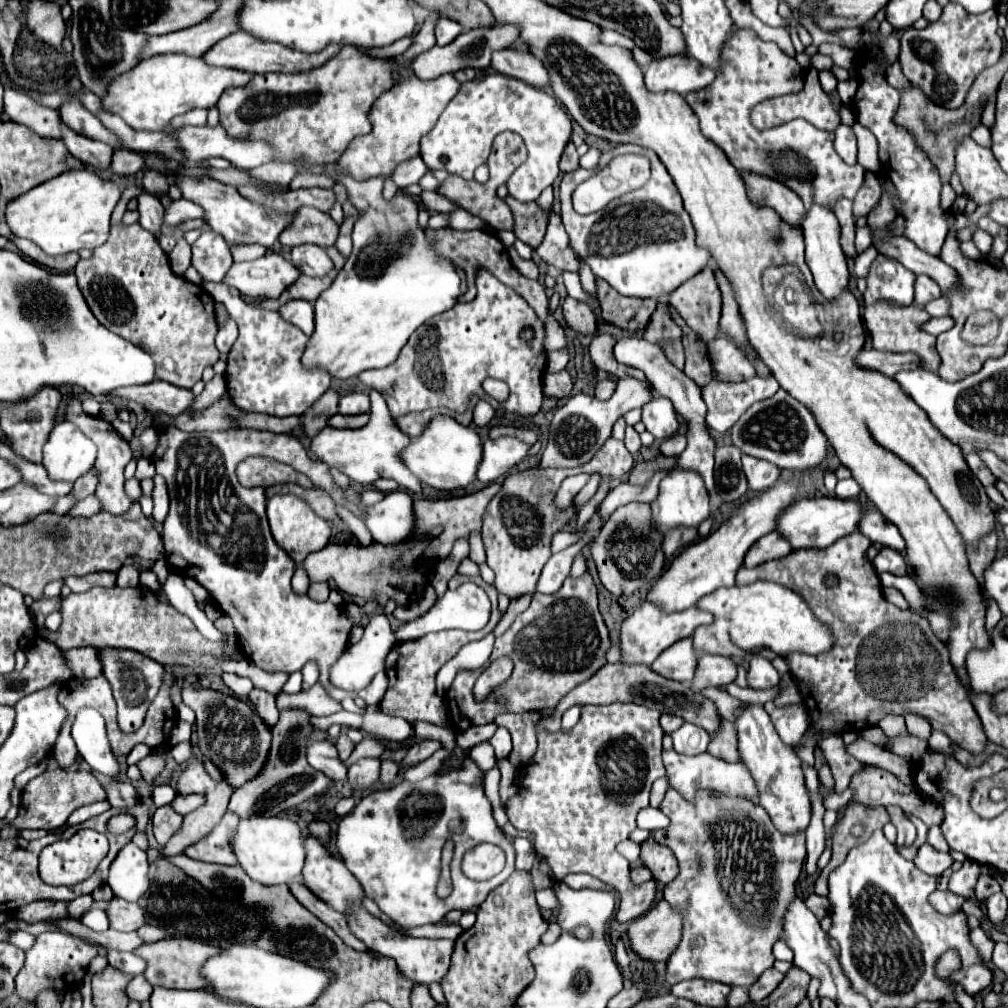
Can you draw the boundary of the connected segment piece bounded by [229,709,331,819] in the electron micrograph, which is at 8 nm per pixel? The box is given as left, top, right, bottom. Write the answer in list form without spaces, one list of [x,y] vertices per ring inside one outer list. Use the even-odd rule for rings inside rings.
[[[297,709],[281,711],[281,717],[277,725],[271,729],[271,733],[273,741],[267,763],[263,765],[257,777],[237,787],[235,793],[231,795],[229,809],[235,811],[241,819],[249,819],[255,815],[279,815],[291,807],[301,807],[303,803],[311,801],[317,793],[325,791],[327,785],[331,783],[331,779],[325,773],[315,771],[305,757],[307,735],[327,735],[325,731],[315,731],[309,725],[309,713]]]

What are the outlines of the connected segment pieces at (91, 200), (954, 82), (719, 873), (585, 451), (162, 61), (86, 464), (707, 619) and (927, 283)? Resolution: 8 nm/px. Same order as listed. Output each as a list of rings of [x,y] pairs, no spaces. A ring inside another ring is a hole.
[[[89,169],[67,171],[67,175],[59,175],[51,181],[45,181],[45,183],[37,185],[31,191],[15,197],[7,205],[5,219],[7,219],[7,225],[9,225],[9,229],[15,237],[33,241],[47,255],[65,255],[65,253],[79,251],[79,249],[95,249],[95,247],[99,247],[107,241],[107,237],[109,237],[109,217],[111,217],[119,199],[121,199],[121,191],[119,191],[115,181],[107,181],[107,179],[99,177],[97,173],[93,173]]]
[[[949,3],[943,15],[931,23],[927,29],[909,27],[901,33],[901,53],[899,63],[903,75],[919,85],[925,95],[947,109],[957,109],[963,105],[967,91],[971,89],[975,77],[995,65],[1003,55],[1003,39],[997,35],[997,11],[985,11],[981,15],[967,13],[959,3]]]
[[[667,789],[659,809],[671,819],[671,825],[653,831],[653,839],[669,847],[679,863],[679,875],[665,885],[663,893],[671,905],[685,907],[683,939],[667,961],[667,983],[701,977],[729,985],[751,985],[765,969],[773,967],[771,947],[781,937],[783,915],[795,899],[795,881],[805,861],[805,835],[781,835],[761,805],[705,789],[697,791],[693,801],[687,801],[677,789]]]
[[[631,377],[619,379],[617,389],[609,401],[599,401],[595,397],[581,395],[581,393],[569,397],[567,403],[561,405],[551,419],[549,441],[543,451],[539,467],[543,469],[545,467],[579,467],[587,463],[595,455],[595,451],[599,451],[599,447],[603,447],[603,443],[611,437],[613,423],[627,411],[643,407],[653,397],[655,397],[653,387],[647,381],[639,381]]]
[[[165,53],[165,55],[153,55],[153,57],[149,57],[149,59],[143,59],[143,61],[139,61],[131,71],[127,71],[127,73],[123,73],[123,75],[119,75],[117,79],[113,79],[111,83],[109,83],[109,87],[107,87],[107,91],[105,91],[105,95],[101,97],[101,101],[117,101],[117,111],[111,111],[111,113],[117,113],[131,129],[143,129],[143,131],[165,131],[167,129],[167,125],[169,125],[169,121],[173,119],[173,117],[177,117],[177,115],[181,115],[181,113],[187,113],[187,111],[191,111],[191,109],[197,109],[197,107],[203,107],[203,109],[209,109],[209,107],[213,107],[217,101],[219,101],[219,97],[221,97],[221,93],[225,91],[225,89],[229,89],[229,87],[243,87],[247,81],[251,79],[251,75],[247,75],[247,73],[243,73],[243,71],[231,71],[231,69],[225,69],[225,67],[207,67],[203,61],[201,61],[201,57],[187,57],[187,55],[175,55],[175,53]]]
[[[61,421],[53,427],[43,445],[43,461],[49,479],[75,481],[91,471],[95,463],[95,443],[87,439],[73,423]]]
[[[641,603],[637,611],[633,611],[623,623],[619,631],[619,649],[621,649],[621,665],[651,665],[661,651],[671,647],[673,643],[689,637],[695,627],[711,623],[711,613],[699,611],[697,607],[691,607],[687,611],[677,611],[677,613],[663,613],[651,603]]]
[[[919,275],[917,283],[915,283],[915,303],[921,307],[921,305],[927,305],[929,301],[933,301],[937,297],[941,297],[939,285],[933,279]]]

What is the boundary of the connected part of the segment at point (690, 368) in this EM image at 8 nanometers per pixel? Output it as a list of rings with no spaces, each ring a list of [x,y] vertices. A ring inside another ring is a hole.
[[[671,307],[671,317],[683,331],[683,347],[685,347],[685,357],[687,357],[683,371],[687,377],[699,383],[699,387],[705,387],[713,379],[713,367],[709,361],[707,345],[691,331],[691,327],[683,321],[683,317],[673,307]]]

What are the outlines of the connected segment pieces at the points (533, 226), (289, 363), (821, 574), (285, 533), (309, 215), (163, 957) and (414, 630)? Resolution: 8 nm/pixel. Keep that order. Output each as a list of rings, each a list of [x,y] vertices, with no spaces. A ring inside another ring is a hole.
[[[505,197],[505,203],[509,205],[511,213],[513,213],[513,233],[525,241],[527,245],[531,245],[533,249],[541,245],[545,231],[547,231],[547,223],[549,223],[549,215],[551,211],[543,211],[535,201],[531,203],[521,203],[517,199]]]
[[[207,283],[203,287],[213,295],[213,299],[227,307],[231,319],[235,319],[239,327],[239,337],[229,351],[225,369],[227,393],[235,407],[245,413],[255,411],[275,417],[305,413],[305,409],[309,409],[331,383],[331,377],[325,371],[307,371],[301,365],[301,353],[309,337],[291,323],[283,321],[277,311],[251,307],[241,299],[237,289],[221,283]]]
[[[861,533],[843,535],[839,541],[825,549],[801,549],[793,551],[787,557],[767,561],[753,569],[741,567],[737,575],[737,585],[749,585],[755,581],[775,581],[779,585],[787,585],[797,595],[805,599],[811,607],[813,615],[827,627],[835,637],[835,647],[827,653],[807,655],[807,653],[789,653],[785,661],[789,671],[793,673],[803,703],[811,717],[811,727],[815,729],[815,741],[821,739],[821,733],[845,733],[845,731],[861,731],[865,727],[877,725],[885,715],[907,715],[915,713],[925,717],[933,729],[943,731],[955,745],[969,751],[971,755],[983,753],[987,745],[987,735],[983,731],[981,719],[975,713],[971,699],[967,699],[967,687],[959,681],[955,667],[949,661],[947,643],[935,637],[929,621],[915,611],[899,609],[883,599],[881,583],[873,563],[867,559],[867,549],[871,541]],[[825,575],[835,575],[839,583],[835,587],[825,587]]]
[[[275,495],[275,497],[271,497],[269,503],[267,503],[267,517],[269,517],[273,539],[277,541],[277,545],[281,549],[285,549],[289,553],[289,557],[297,565],[301,565],[303,559],[309,553],[319,551],[329,543],[331,525],[325,519],[321,519],[319,515],[315,515],[311,511],[311,507],[295,495]]]
[[[301,207],[295,211],[293,221],[279,235],[281,245],[295,247],[299,243],[315,243],[319,247],[335,245],[339,235],[339,225],[331,219],[329,213],[323,213],[313,207]]]
[[[169,937],[169,939],[161,939],[155,943],[145,943],[141,947],[137,947],[133,953],[137,957],[141,957],[147,963],[147,969],[143,973],[143,977],[155,987],[167,987],[167,989],[203,989],[203,977],[199,975],[199,967],[211,957],[217,955],[221,949],[219,947],[211,947],[199,941],[193,941],[189,937]]]
[[[463,583],[461,587],[457,587],[455,591],[447,591],[435,605],[431,611],[427,611],[423,617],[411,621],[411,623],[401,623],[395,629],[395,637],[399,639],[419,639],[431,631],[443,631],[443,629],[463,629],[463,631],[479,631],[487,625],[489,621],[489,597],[487,593],[475,585],[475,583]]]

